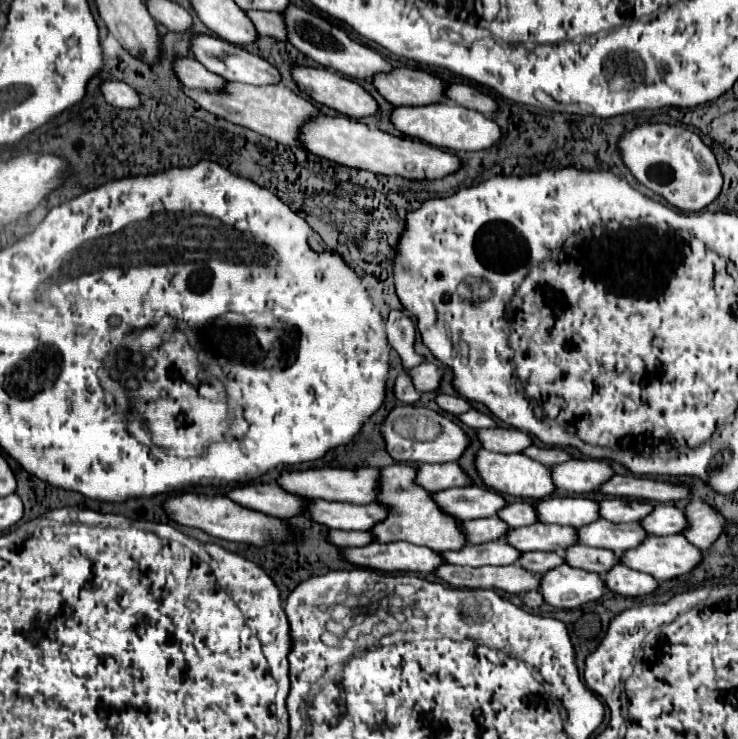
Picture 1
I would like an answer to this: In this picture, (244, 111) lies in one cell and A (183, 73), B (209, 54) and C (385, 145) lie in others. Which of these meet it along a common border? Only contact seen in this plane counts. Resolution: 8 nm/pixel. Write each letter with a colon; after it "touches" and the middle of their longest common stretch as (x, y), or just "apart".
A: touches (204, 89)
B: touches (253, 84)
C: touches (302, 126)

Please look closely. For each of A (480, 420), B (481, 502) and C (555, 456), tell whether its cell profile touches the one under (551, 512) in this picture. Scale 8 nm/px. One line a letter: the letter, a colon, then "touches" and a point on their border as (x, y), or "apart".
A: apart
B: apart
C: apart

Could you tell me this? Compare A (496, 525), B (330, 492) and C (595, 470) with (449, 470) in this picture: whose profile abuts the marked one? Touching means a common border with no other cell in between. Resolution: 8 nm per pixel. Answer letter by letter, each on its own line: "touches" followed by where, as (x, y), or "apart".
A: apart
B: apart
C: apart

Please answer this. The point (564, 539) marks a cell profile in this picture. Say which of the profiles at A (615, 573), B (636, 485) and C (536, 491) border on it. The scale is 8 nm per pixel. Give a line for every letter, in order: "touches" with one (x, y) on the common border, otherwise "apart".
A: apart
B: apart
C: apart

